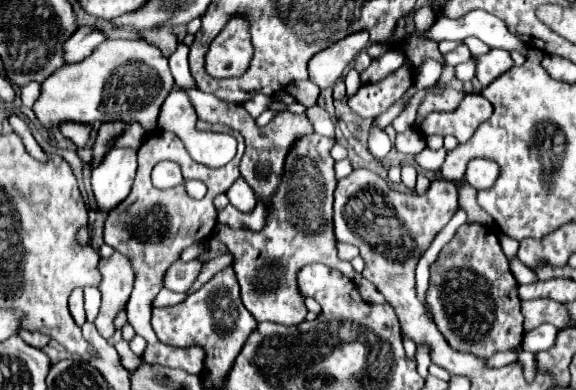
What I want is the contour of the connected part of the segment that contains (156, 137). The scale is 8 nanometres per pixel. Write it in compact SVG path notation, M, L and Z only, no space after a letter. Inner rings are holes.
M160 130L160 132L154 132L152 136L148 136L138 152L138 176L134 180L132 192L116 208L112 208L104 220L104 242L108 246L112 246L114 250L122 252L124 256L128 256L128 260L132 262L132 268L136 272L136 284L134 284L132 296L126 304L126 314L128 314L128 322L136 330L136 334L146 340L144 362L148 362L148 364L162 364L162 366L170 366L170 368L180 368L190 374L200 374L204 370L204 350L200 346L196 346L196 348L168 348L156 338L156 334L150 326L150 310L152 310L152 300L164 288L164 274L166 274L168 266L172 266L180 258L184 248L212 236L212 230L216 226L216 216L218 216L218 212L212 204L212 198L216 194L226 192L240 178L238 164L244 154L244 140L238 132L232 130L232 134L240 142L238 154L232 162L216 169L202 166L202 164L194 162L192 158L182 156L182 154L186 154L186 150L182 148L180 138L176 138L172 132ZM160 160L176 162L182 168L184 180L192 180L192 178L204 180L204 184L208 186L206 200L196 202L196 200L188 198L184 184L174 186L174 188L166 188L166 190L154 188L150 182L150 172Z

